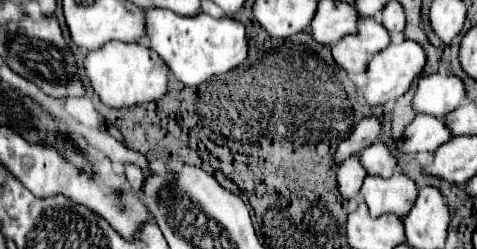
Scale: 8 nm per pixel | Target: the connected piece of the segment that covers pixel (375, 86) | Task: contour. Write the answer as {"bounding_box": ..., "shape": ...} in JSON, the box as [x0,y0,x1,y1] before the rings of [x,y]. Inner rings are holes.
{"bounding_box":[363,40,425,106],"shape":[[[403,40],[401,44],[391,44],[385,50],[381,50],[379,54],[375,54],[369,62],[367,68],[367,76],[369,76],[369,84],[363,88],[363,98],[367,104],[373,106],[383,106],[391,100],[397,100],[401,94],[405,94],[413,80],[421,76],[421,70],[425,68],[425,50],[421,44],[413,42],[413,40]]]}

